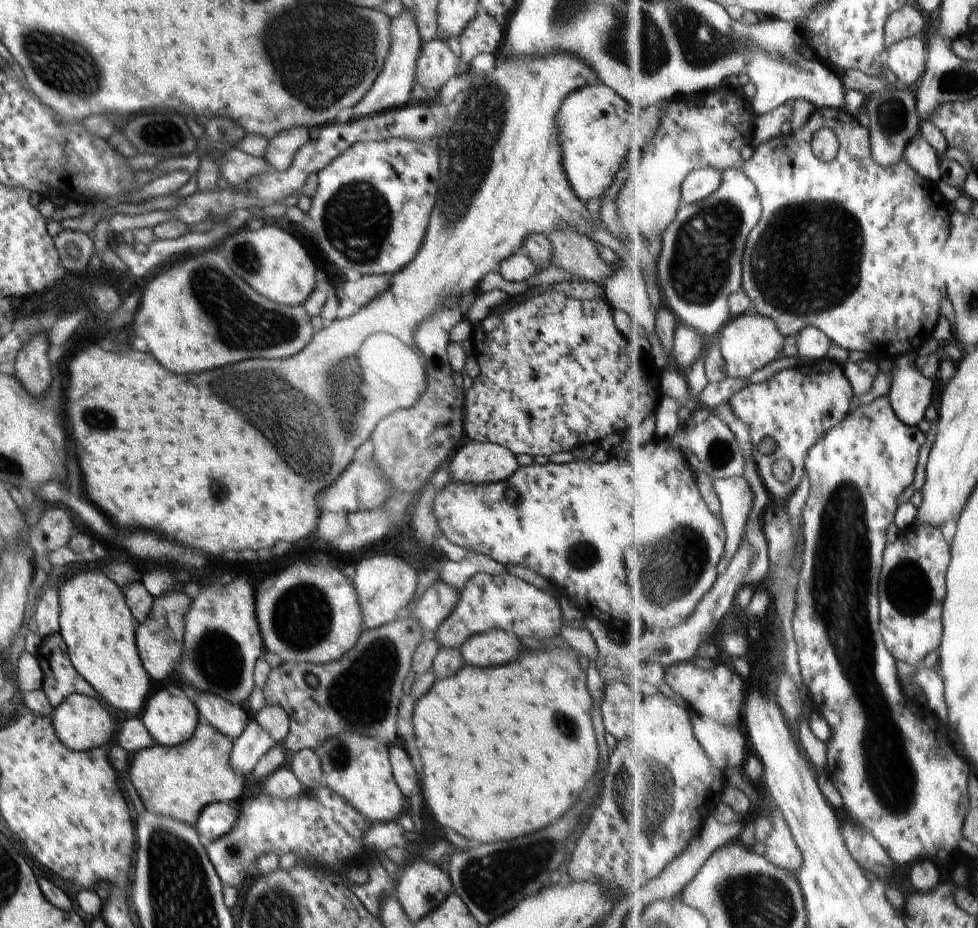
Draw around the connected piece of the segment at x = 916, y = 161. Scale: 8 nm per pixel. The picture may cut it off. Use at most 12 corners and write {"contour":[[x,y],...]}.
{"contour":[[919,134],[905,158],[922,176],[940,183],[941,159]]}

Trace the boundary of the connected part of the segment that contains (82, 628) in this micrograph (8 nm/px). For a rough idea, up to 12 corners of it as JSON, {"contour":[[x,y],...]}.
{"contour":[[98,569],[59,588],[58,633],[78,674],[120,712],[152,679],[137,620]]}

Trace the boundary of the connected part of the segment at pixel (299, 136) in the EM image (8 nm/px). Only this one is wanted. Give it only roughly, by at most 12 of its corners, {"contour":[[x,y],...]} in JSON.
{"contour":[[304,126],[282,131],[263,158],[278,172],[310,141]]}

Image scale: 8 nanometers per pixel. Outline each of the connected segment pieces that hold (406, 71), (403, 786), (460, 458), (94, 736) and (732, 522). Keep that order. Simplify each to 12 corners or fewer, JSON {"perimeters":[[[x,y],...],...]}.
{"perimeters":[[[413,14],[393,18],[391,47],[352,119],[412,102],[424,43]],[[398,743],[388,744],[395,783],[410,799],[420,793],[408,754]],[[466,440],[444,464],[452,481],[490,484],[519,467],[494,443]],[[72,693],[50,718],[60,742],[92,751],[115,738],[106,707]],[[745,476],[715,478],[728,536],[725,573],[739,549],[756,495]]]}

